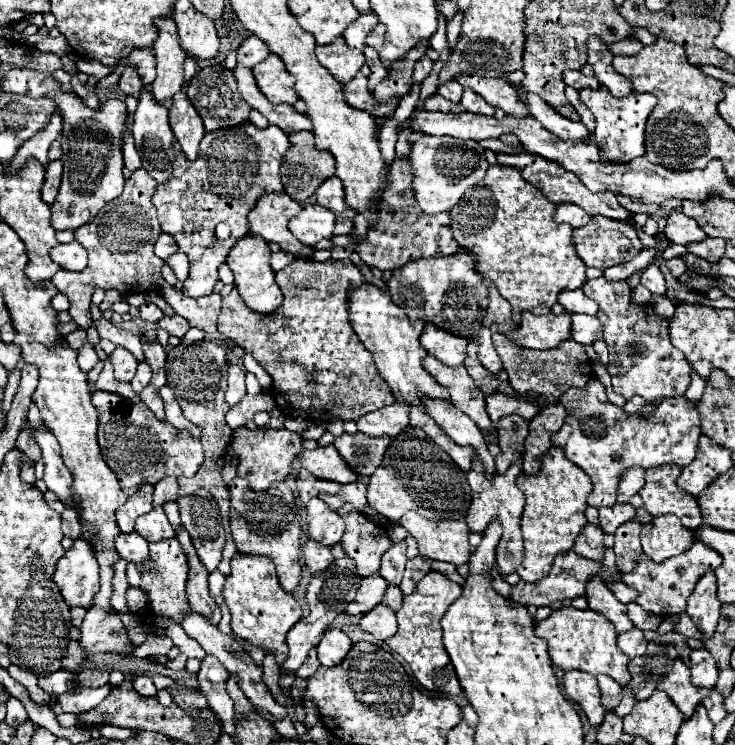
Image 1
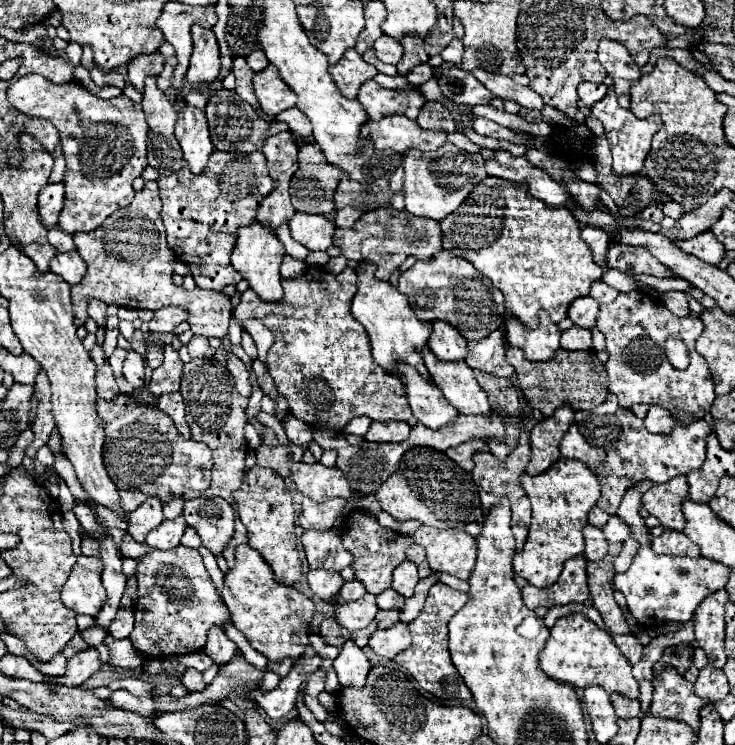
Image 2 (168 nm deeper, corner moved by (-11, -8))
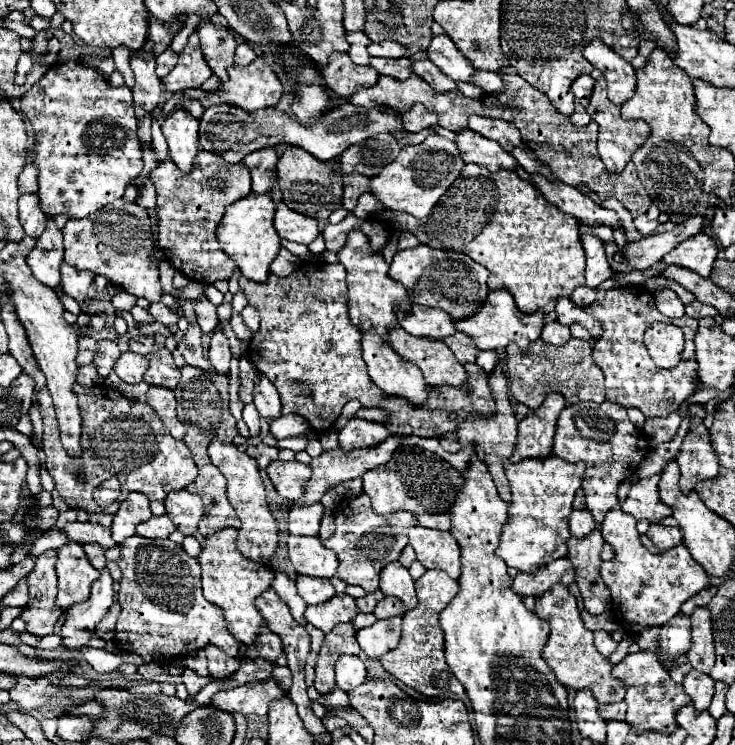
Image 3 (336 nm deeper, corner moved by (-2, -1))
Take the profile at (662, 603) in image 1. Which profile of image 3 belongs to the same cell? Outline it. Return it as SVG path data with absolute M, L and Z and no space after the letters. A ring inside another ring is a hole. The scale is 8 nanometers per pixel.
M615 507L607 511L601 533L605 541L613 545L615 557L601 563L601 577L611 591L611 611L615 619L627 629L645 629L651 625L665 625L679 613L683 601L691 599L701 589L709 589L711 581L685 545L677 545L663 553L651 553L641 543L635 525L635 517L623 513L623 509Z

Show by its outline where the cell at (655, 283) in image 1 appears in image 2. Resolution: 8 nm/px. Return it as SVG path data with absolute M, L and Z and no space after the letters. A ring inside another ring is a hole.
M666 292L666 294L662 296L662 304L664 304L672 314L676 314L678 318L690 316L690 308L688 308L688 300L686 300L684 292Z

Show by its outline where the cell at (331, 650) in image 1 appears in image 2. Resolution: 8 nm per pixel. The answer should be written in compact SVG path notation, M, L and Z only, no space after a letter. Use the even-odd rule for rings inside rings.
M348 642L344 644L344 648L340 650L338 658L334 660L334 668L340 680L340 686L354 686L354 688L362 688L366 684L366 676L370 672L370 662L364 656L364 652Z

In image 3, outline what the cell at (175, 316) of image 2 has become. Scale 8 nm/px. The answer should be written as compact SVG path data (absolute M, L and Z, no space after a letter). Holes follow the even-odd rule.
M159 301L159 303L151 303L149 309L147 309L147 313L149 313L155 321L159 321L159 323L163 323L163 325L173 325L173 323L177 323L177 321L181 319L179 311L171 311L171 309L169 309L167 305L163 305L161 301Z

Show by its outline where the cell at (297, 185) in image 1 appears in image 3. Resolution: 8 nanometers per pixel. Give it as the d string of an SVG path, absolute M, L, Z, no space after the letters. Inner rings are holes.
M287 145L285 151L281 153L279 159L279 167L277 167L277 183L281 187L283 193L283 201L287 207L291 207L293 211L299 211L303 215L309 215L317 221L327 221L329 215L341 207L341 195L343 189L341 185L335 181L333 177L333 169L331 165L327 165L325 161L315 159L311 153L307 153L301 147L295 145Z

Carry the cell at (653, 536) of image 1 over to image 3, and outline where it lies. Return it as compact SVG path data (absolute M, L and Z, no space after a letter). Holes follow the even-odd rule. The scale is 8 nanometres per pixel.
M651 523L647 537L661 551L673 549L675 545L683 543L683 533L681 533L679 527L665 527L665 525L659 525L659 523Z

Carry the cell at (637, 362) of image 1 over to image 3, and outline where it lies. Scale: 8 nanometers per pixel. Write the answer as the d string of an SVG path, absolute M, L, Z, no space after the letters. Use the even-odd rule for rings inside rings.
M625 287L625 289L609 289L603 301L585 307L591 317L595 317L601 327L603 335L595 341L593 347L593 361L601 367L605 375L607 399L619 403L623 407L637 407L643 411L645 417L667 417L669 413L677 411L687 397L691 397L697 389L697 361L695 361L695 345L693 337L697 331L697 319L683 315L681 319L669 319L661 315L653 303L653 295L645 287ZM653 321L667 321L683 329L685 333L685 351L681 361L673 369L655 367L653 359L643 345L643 331Z

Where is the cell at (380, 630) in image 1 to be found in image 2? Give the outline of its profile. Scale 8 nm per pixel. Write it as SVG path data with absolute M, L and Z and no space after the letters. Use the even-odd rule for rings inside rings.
M398 622L392 628L386 630L376 630L368 642L368 646L378 654L388 660L392 660L396 654L406 650L410 646L410 632L408 626Z

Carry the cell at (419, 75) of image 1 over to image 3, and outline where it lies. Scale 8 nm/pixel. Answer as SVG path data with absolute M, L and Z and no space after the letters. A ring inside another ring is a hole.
M403 57L403 59L395 59L395 61L387 61L387 59L371 59L371 67L377 69L377 73L381 75L391 75L395 79L407 79L411 75L411 59Z

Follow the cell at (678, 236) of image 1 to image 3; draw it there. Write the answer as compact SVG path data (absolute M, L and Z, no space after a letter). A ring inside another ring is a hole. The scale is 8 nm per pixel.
M699 233L695 237L681 241L671 253L667 253L667 257L663 257L663 261L659 261L651 269L643 271L643 275L653 277L663 269L663 265L673 263L673 265L687 267L687 269L699 273L701 277L709 277L715 257L717 257L717 243L707 233Z

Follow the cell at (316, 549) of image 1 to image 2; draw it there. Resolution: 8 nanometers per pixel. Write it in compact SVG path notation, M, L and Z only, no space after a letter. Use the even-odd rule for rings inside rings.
M308 572L308 584L310 584L310 590L320 600L332 604L340 592L344 580L338 572Z

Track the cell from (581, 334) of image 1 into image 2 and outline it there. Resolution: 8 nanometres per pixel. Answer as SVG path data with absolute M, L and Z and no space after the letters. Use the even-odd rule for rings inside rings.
M572 326L570 330L564 330L560 336L560 348L562 350L570 350L570 352L590 350L590 344L592 344L592 334L586 328Z

